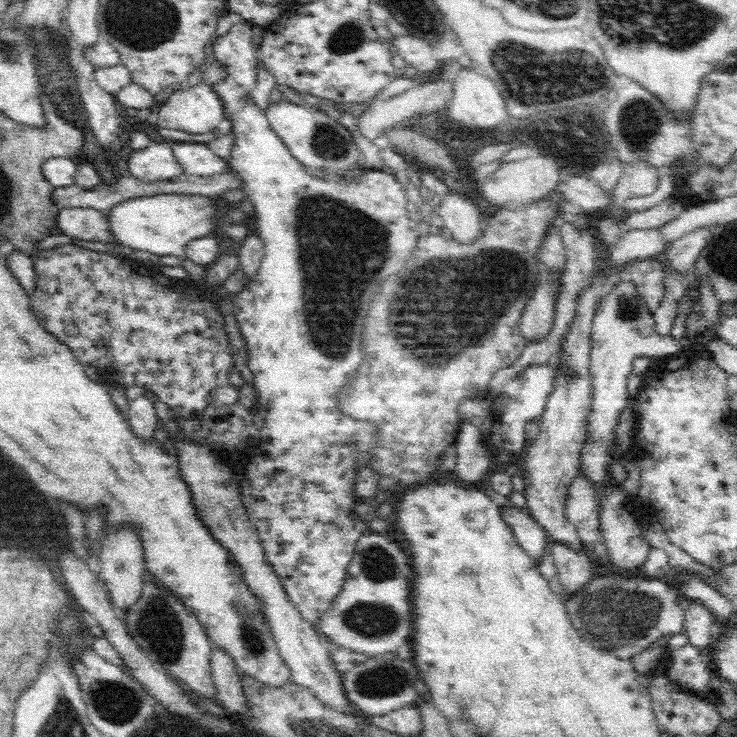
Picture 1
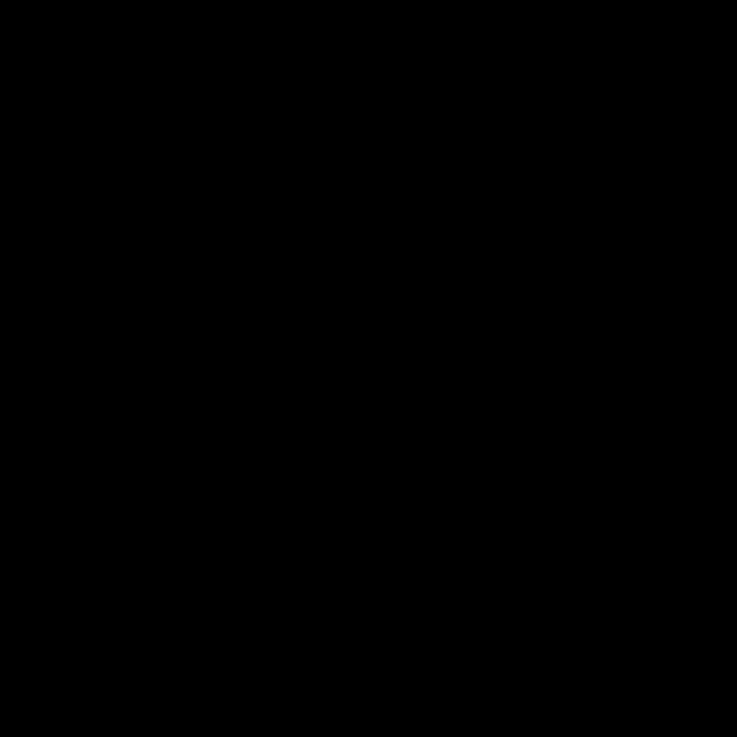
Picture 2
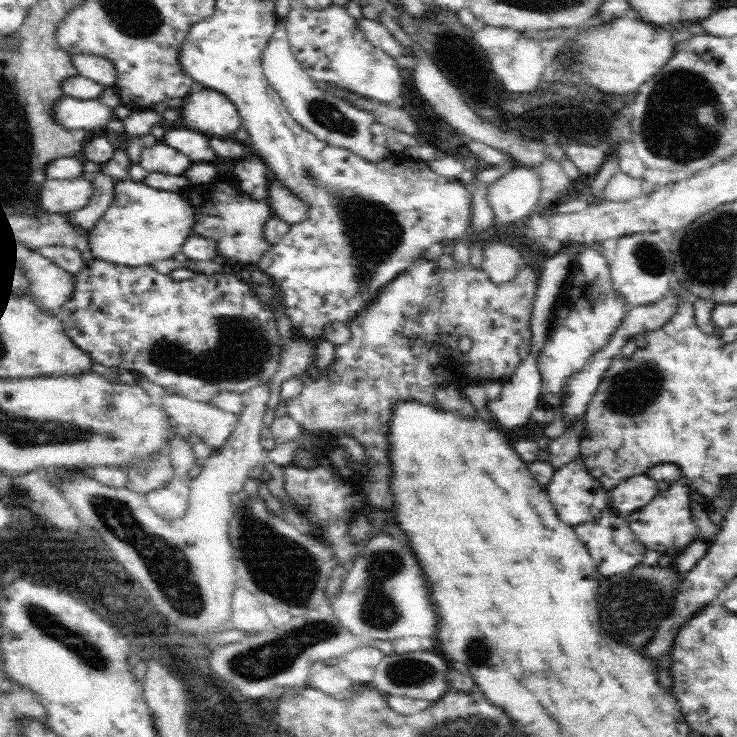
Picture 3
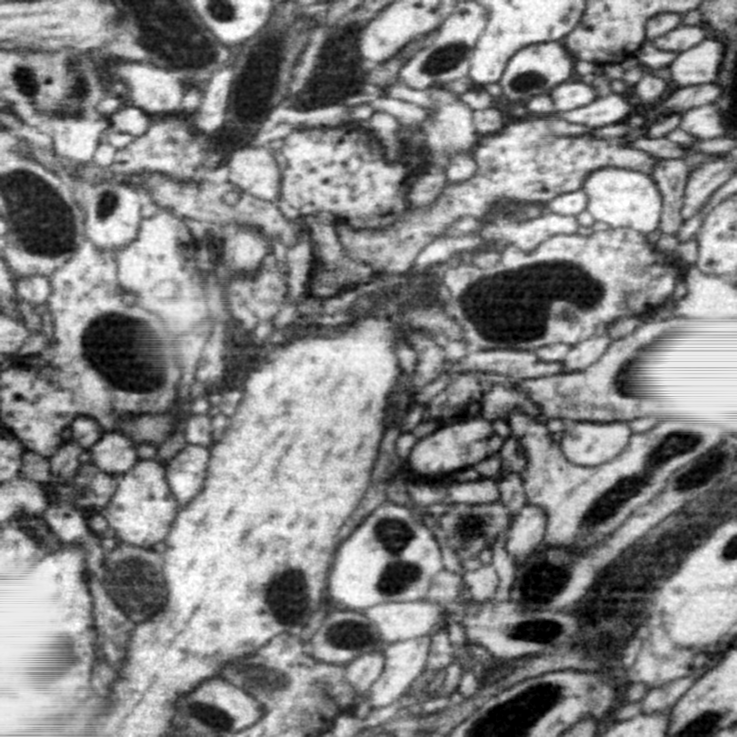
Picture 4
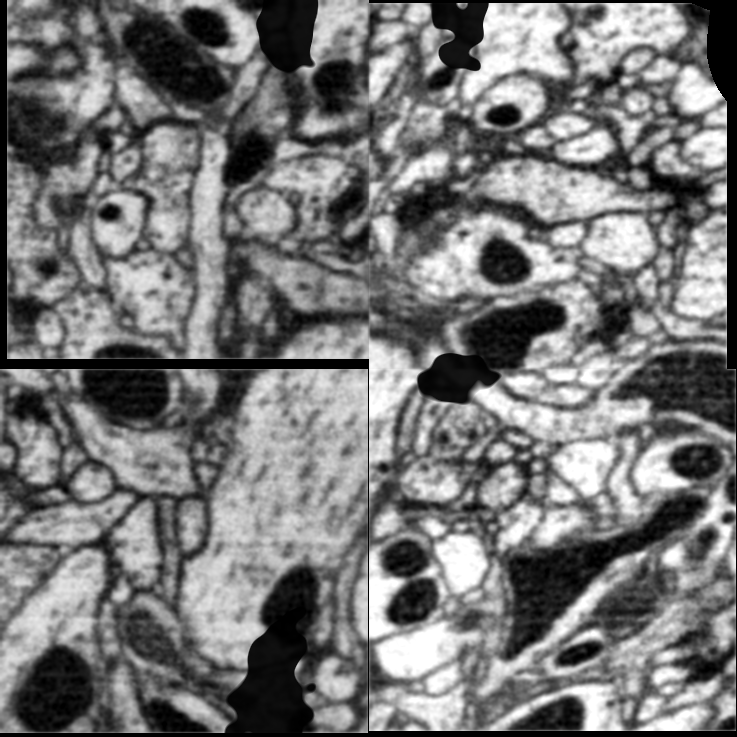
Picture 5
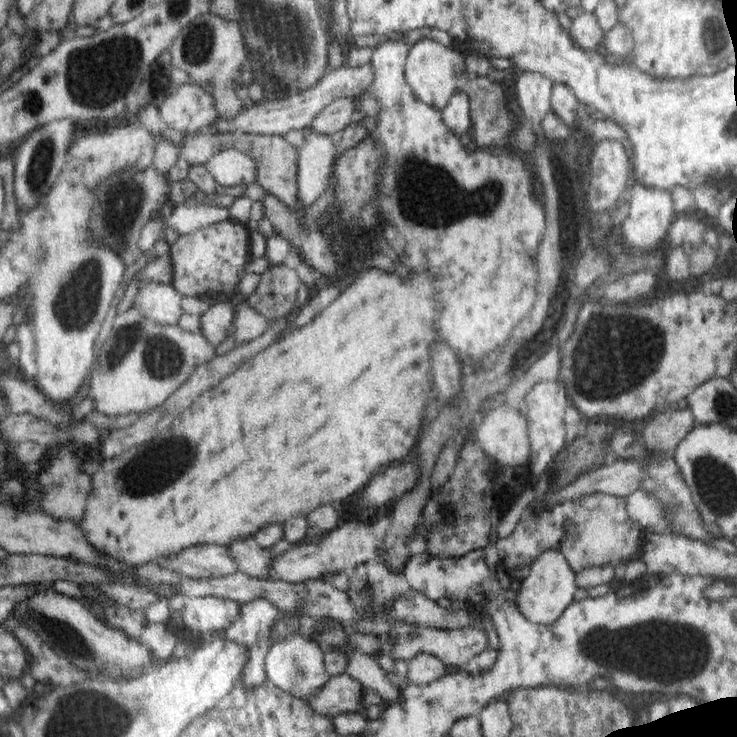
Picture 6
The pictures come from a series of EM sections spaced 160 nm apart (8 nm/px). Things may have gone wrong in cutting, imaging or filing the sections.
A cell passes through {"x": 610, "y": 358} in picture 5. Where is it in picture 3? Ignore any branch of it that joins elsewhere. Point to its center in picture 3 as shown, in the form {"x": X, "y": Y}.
{"x": 216, "y": 427}

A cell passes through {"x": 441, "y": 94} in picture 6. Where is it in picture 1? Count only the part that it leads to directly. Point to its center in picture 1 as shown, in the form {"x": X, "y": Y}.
{"x": 162, "y": 226}

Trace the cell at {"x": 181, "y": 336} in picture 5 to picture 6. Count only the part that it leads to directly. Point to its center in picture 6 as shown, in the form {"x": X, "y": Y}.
{"x": 670, "y": 639}

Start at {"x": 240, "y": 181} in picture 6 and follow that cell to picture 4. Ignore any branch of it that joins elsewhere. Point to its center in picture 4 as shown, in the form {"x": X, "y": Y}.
{"x": 590, "y": 443}

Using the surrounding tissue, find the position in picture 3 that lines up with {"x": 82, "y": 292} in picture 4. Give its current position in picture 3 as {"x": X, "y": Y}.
{"x": 673, "y": 324}

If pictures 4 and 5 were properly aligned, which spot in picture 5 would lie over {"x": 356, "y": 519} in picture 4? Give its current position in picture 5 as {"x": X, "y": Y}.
{"x": 356, "y": 552}

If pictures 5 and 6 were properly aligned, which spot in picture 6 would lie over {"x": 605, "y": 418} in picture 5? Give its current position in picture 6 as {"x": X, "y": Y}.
{"x": 258, "y": 138}

